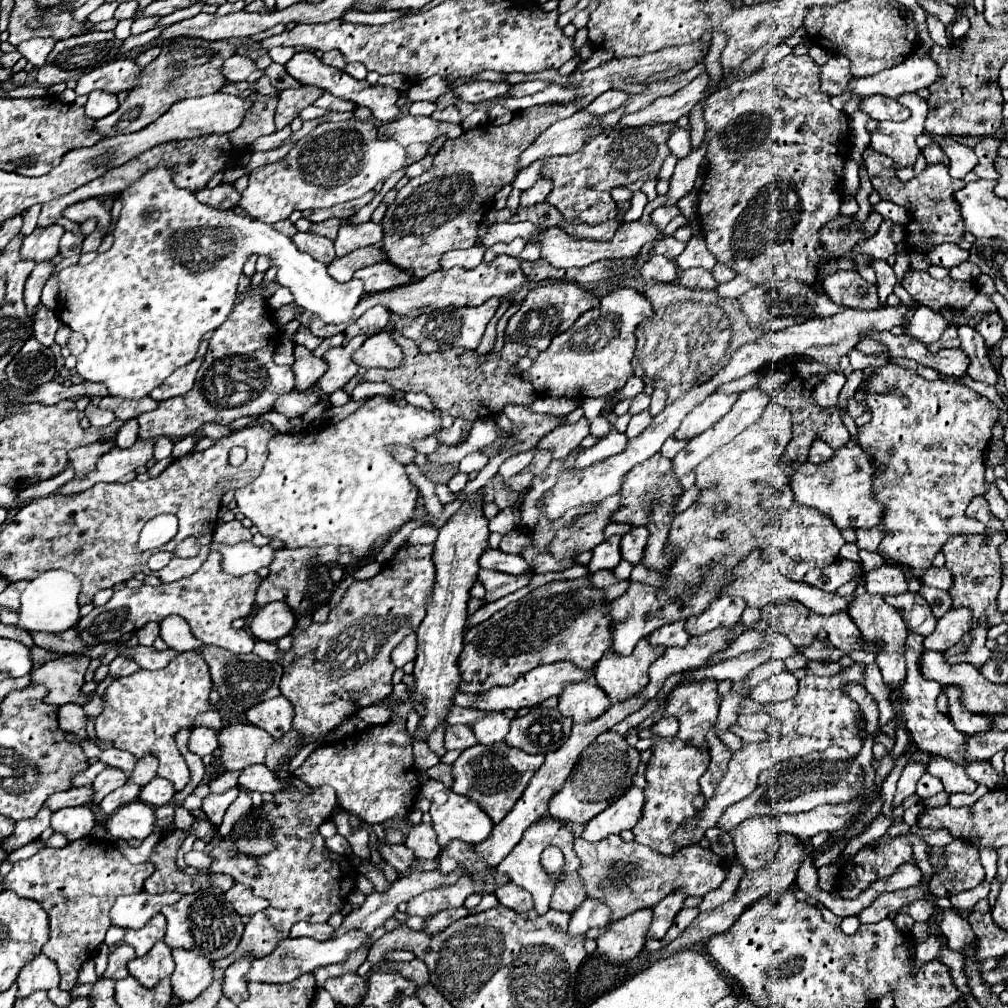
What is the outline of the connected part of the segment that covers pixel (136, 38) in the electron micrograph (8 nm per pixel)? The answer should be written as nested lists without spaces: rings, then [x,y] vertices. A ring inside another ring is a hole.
[[[169,25],[156,27],[139,35],[130,35],[126,40],[124,40],[123,45],[120,47],[119,53],[123,54],[135,47],[143,46],[151,42],[153,39],[157,38],[160,35],[163,29],[166,29],[167,27],[169,27]]]

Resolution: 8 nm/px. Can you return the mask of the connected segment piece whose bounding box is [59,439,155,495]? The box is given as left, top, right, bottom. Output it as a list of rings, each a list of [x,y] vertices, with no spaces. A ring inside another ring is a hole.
[[[137,439],[133,447],[127,449],[119,449],[113,447],[105,457],[99,459],[97,469],[91,471],[85,479],[75,479],[65,483],[59,493],[61,495],[73,495],[73,493],[81,493],[89,487],[93,487],[99,481],[105,483],[115,483],[117,479],[121,479],[125,473],[135,471],[139,465],[147,465],[153,457],[153,441],[147,439]]]

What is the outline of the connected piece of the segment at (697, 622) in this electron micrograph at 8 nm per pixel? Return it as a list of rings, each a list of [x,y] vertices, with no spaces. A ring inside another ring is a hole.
[[[719,597],[709,605],[707,611],[695,615],[693,619],[687,619],[687,631],[691,635],[703,635],[717,627],[729,627],[741,619],[745,607],[747,605],[741,597]]]

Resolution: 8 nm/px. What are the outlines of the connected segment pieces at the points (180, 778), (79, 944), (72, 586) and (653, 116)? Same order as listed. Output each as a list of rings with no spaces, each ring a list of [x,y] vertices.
[[[183,651],[179,653],[165,669],[149,671],[149,669],[137,669],[133,675],[119,677],[115,679],[103,695],[103,711],[95,719],[95,731],[99,741],[109,741],[113,747],[129,751],[135,755],[135,759],[141,759],[145,755],[153,755],[159,761],[159,771],[157,775],[163,779],[169,779],[177,791],[181,791],[187,781],[189,781],[189,769],[185,765],[185,759],[181,759],[181,753],[177,751],[175,745],[175,733],[179,729],[193,729],[197,715],[215,709],[209,701],[209,691],[211,691],[211,675],[209,675],[209,665],[197,651]]]
[[[91,835],[61,849],[45,847],[29,859],[15,861],[13,869],[3,877],[3,889],[35,899],[47,911],[51,933],[43,953],[59,967],[59,987],[69,991],[77,983],[81,965],[93,957],[95,949],[103,943],[105,933],[111,927],[109,909],[113,907],[113,899],[117,899],[117,895],[141,893],[145,879],[153,871],[155,867],[151,861],[133,865],[117,849],[115,841],[103,841]]]
[[[45,571],[37,579],[29,581],[27,589],[21,595],[21,607],[19,607],[19,623],[17,627],[25,631],[45,631],[45,633],[61,633],[77,625],[79,621],[79,595],[81,583],[79,579],[69,571]]]
[[[707,73],[701,79],[693,79],[687,87],[677,91],[671,97],[659,97],[649,107],[643,107],[635,113],[627,113],[619,119],[617,127],[641,127],[641,125],[657,125],[657,123],[675,123],[681,115],[687,115],[691,107],[707,93],[709,77]]]

